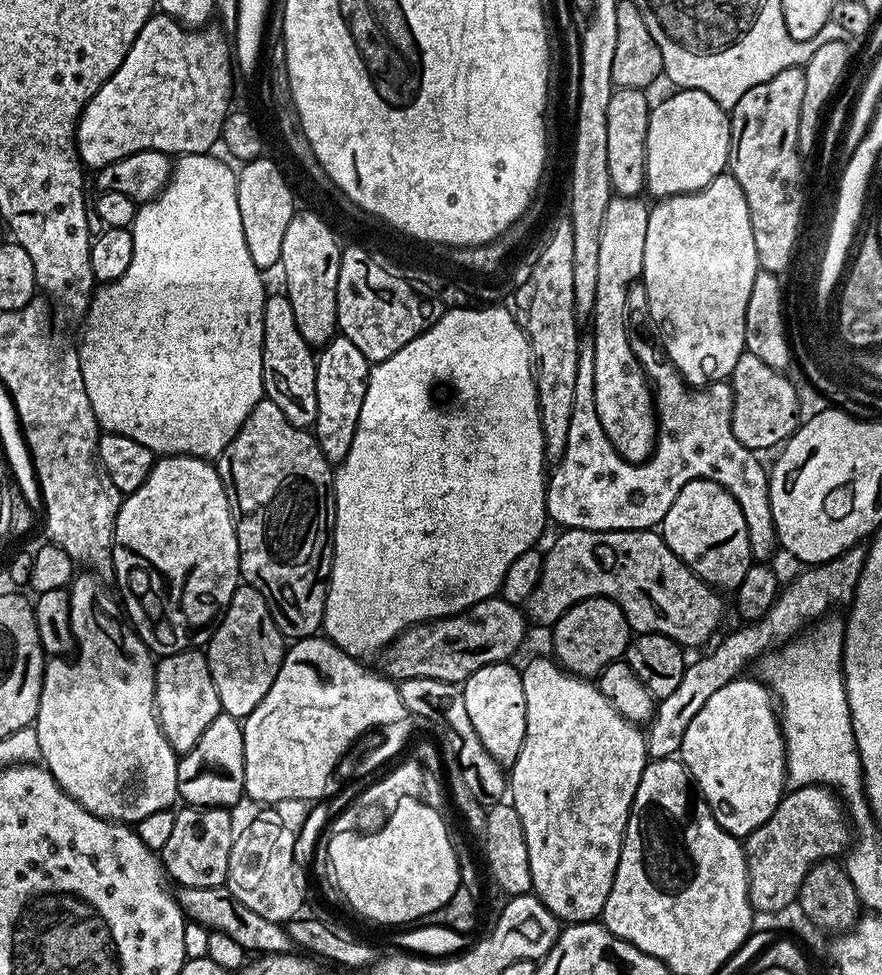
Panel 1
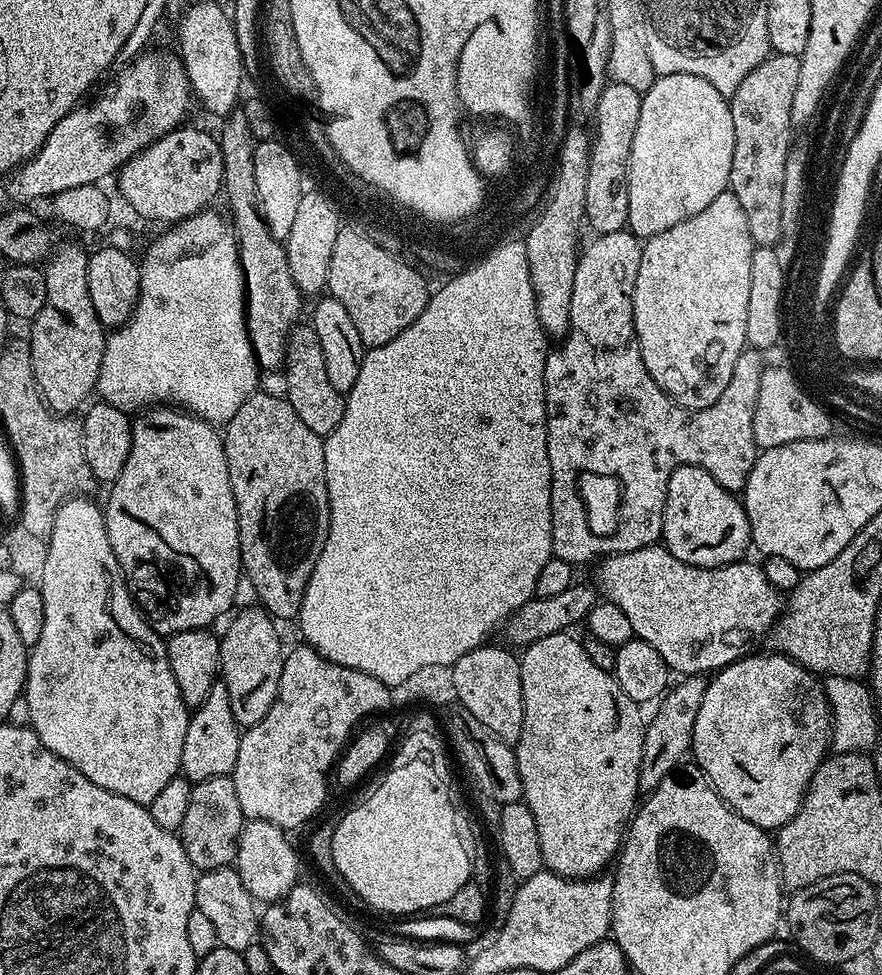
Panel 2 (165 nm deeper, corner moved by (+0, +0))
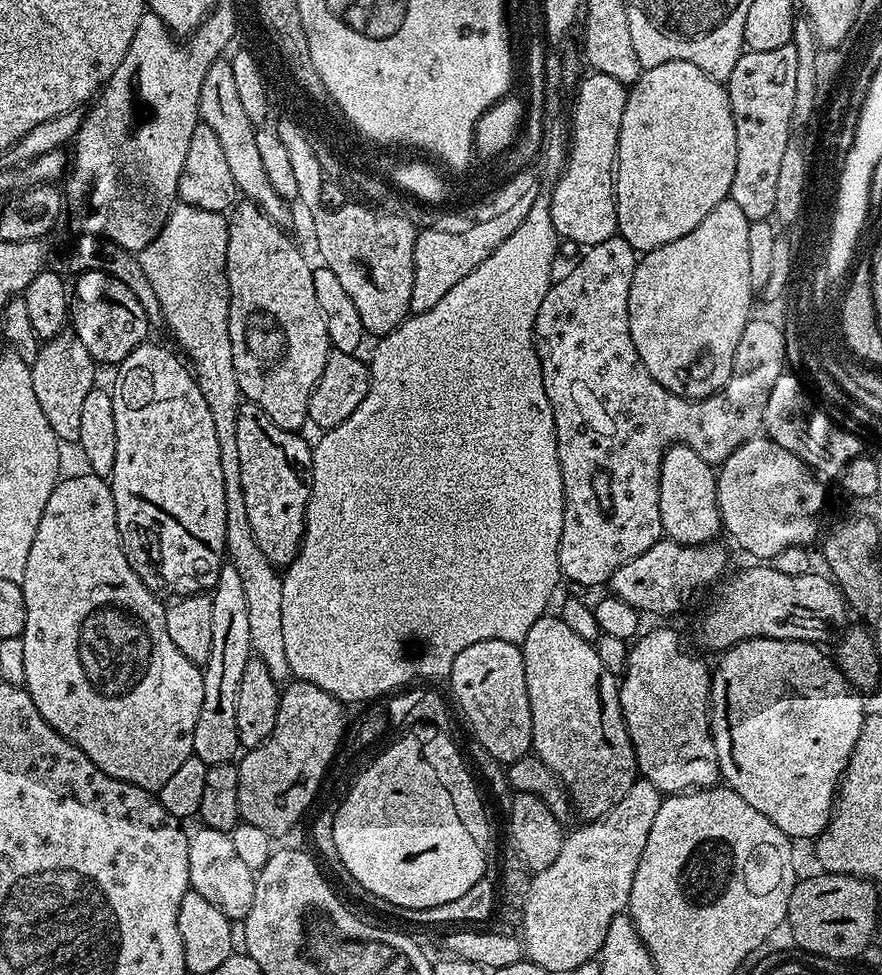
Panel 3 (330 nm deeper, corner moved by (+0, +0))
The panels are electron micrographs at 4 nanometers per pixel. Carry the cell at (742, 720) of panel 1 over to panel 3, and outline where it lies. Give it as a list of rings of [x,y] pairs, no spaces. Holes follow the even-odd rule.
[[[743,640],[727,649],[710,672],[712,741],[721,781],[796,842],[820,836],[832,821],[840,780],[866,715],[865,697],[844,677],[835,659],[820,648],[819,643],[806,640]]]

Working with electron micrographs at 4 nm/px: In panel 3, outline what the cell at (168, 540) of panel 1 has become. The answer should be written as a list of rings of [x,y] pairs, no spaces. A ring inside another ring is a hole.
[[[145,342],[135,348],[118,366],[120,381],[111,389],[114,402],[114,430],[118,430],[118,454],[114,454],[114,470],[110,477],[114,494],[114,510],[118,518],[118,534],[130,566],[142,578],[150,591],[168,598],[195,596],[215,588],[218,574],[226,563],[226,482],[222,482],[222,454],[218,454],[218,434],[214,434],[214,418],[210,418],[210,406],[198,390],[195,375],[179,355],[167,352],[160,344]]]

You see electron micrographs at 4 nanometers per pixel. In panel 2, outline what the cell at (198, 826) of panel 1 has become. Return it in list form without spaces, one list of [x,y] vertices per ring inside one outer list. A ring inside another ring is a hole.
[[[231,776],[195,781],[190,794],[190,807],[186,809],[186,819],[182,821],[178,833],[186,850],[186,858],[190,858],[193,868],[209,872],[229,867],[235,861],[238,838],[245,823],[242,806],[238,806],[238,790],[234,790]]]

